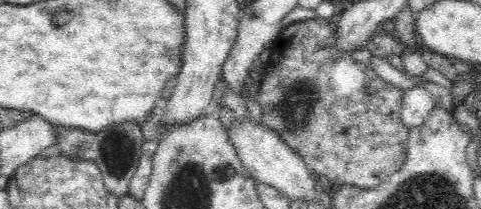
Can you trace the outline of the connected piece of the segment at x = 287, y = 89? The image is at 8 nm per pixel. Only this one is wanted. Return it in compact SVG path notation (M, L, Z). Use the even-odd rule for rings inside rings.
M318 16L281 29L278 39L269 46L270 56L258 90L262 122L296 150L314 177L325 177L335 187L351 185L372 189L405 163L410 128L403 125L399 117L404 90L377 77L371 67L372 54L366 47L353 53L337 51L334 32L329 18Z

